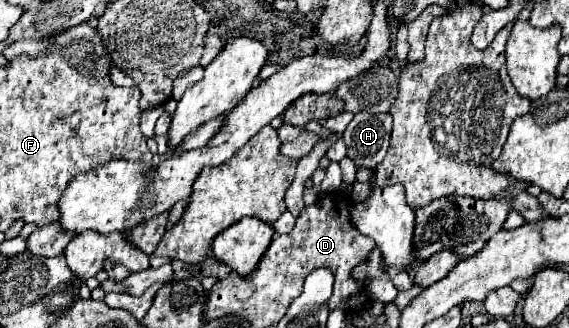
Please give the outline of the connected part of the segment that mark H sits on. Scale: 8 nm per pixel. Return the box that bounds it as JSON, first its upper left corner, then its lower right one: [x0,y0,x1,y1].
[343,112,391,168]

